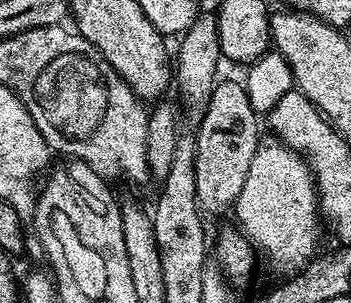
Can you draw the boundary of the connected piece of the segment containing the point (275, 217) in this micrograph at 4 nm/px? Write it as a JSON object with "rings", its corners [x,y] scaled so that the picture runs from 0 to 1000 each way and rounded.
{"rings":[[[789,455],[749,459],[738,472],[729,508],[718,521],[718,548],[707,548],[707,587],[695,587],[695,627],[684,627],[678,660],[664,683],[664,703],[678,706],[678,726],[687,762],[695,769],[704,792],[724,809],[738,835],[758,842],[758,858],[792,898],[815,898],[809,904],[838,904],[872,881],[909,828],[906,818],[906,739],[912,752],[912,683],[906,673],[906,611],[895,604],[895,571],[883,561],[883,545],[872,538],[872,518],[858,502],[843,498],[840,488],[826,488],[806,462]]]}

